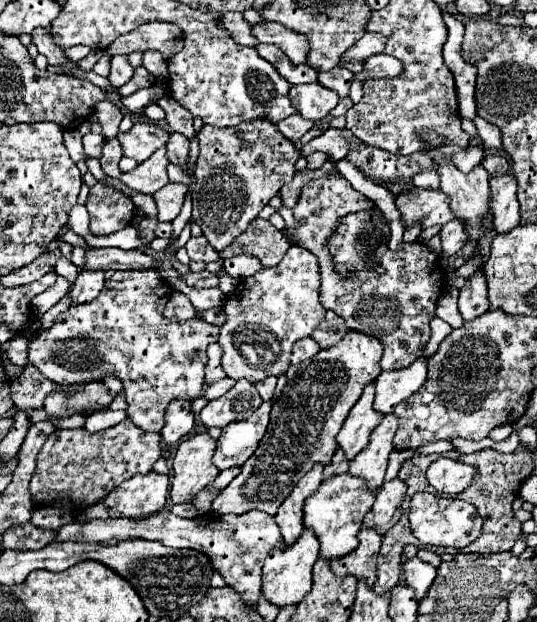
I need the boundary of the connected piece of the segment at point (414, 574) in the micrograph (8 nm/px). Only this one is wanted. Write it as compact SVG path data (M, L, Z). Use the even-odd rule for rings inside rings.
M415 556L415 558L409 558L409 560L403 564L403 576L405 576L407 584L415 588L419 600L421 600L421 598L425 596L425 592L429 590L435 574L437 574L437 568L431 566L431 564L427 564L427 562L423 562L423 560L419 560L417 556Z

